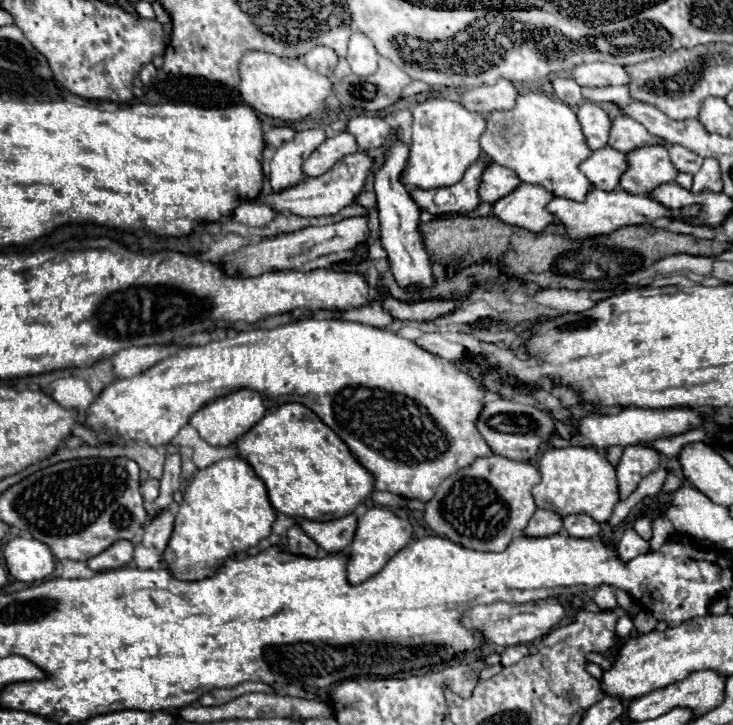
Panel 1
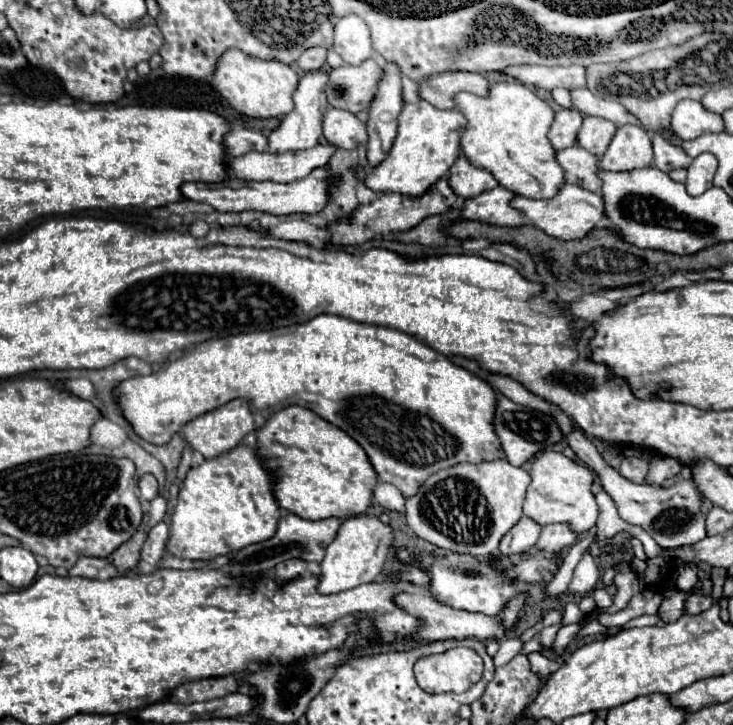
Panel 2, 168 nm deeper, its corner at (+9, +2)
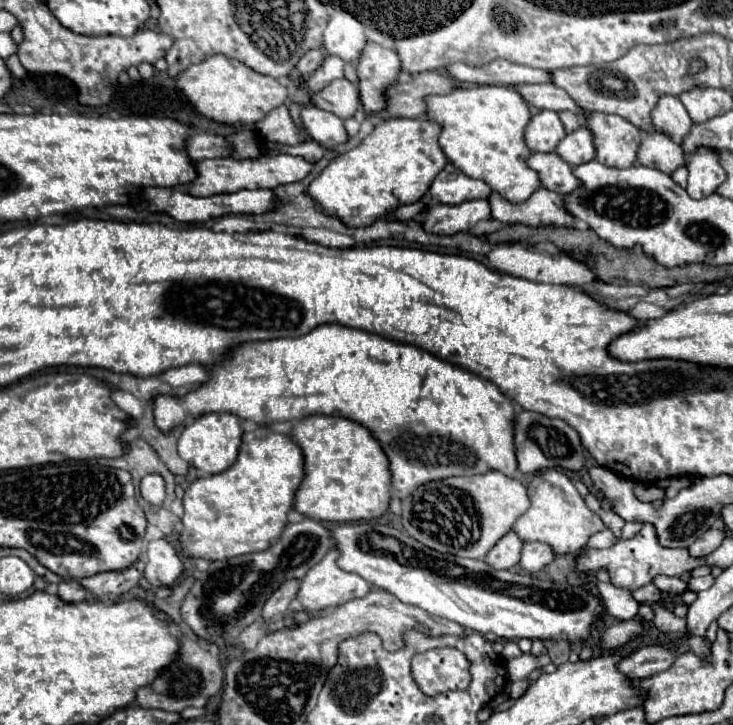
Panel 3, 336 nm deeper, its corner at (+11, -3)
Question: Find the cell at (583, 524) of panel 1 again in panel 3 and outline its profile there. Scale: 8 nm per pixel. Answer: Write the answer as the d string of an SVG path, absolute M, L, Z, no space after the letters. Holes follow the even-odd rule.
M527 542L527 544L523 544L519 566L525 572L533 574L533 572L539 572L541 568L545 568L553 558L555 558L555 554L553 554L553 550L549 550L549 546L539 544L539 542Z

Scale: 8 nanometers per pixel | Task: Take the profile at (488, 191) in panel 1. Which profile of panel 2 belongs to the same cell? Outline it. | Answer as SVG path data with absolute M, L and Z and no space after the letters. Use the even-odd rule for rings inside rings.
M463 155L449 169L449 183L455 189L455 193L459 197L465 197L465 199L477 197L479 193L489 191L489 189L495 189L499 185L497 179L487 169L475 167Z

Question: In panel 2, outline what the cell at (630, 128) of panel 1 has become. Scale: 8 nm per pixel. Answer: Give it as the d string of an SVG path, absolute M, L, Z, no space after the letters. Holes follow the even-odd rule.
M585 117L577 137L577 145L581 145L583 149L591 151L597 157L603 157L615 133L617 133L617 123L607 121L603 117Z

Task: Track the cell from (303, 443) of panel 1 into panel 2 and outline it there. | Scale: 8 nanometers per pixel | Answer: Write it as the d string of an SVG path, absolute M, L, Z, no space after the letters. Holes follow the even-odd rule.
M291 405L273 413L267 423L257 431L257 457L271 473L273 495L281 509L291 511L303 519L327 519L327 517L351 517L365 513L373 501L373 487L377 485L377 473L369 463L369 457L347 433L323 421L307 407Z

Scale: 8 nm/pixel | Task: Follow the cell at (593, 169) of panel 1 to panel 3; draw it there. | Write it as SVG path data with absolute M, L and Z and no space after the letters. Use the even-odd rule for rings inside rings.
M553 152L531 154L527 158L527 166L537 172L543 188L553 190L557 194L565 196L569 194L569 190L575 190L577 186L581 186L581 182L577 182L577 178L573 176L573 168L567 162L561 162L561 158L557 158L557 154Z

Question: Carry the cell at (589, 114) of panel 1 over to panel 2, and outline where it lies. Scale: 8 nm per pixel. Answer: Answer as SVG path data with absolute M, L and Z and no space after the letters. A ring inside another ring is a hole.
M573 107L573 109L559 109L555 113L555 121L549 129L549 141L553 143L555 149L565 149L573 147L577 143L577 133L583 125L583 115Z

